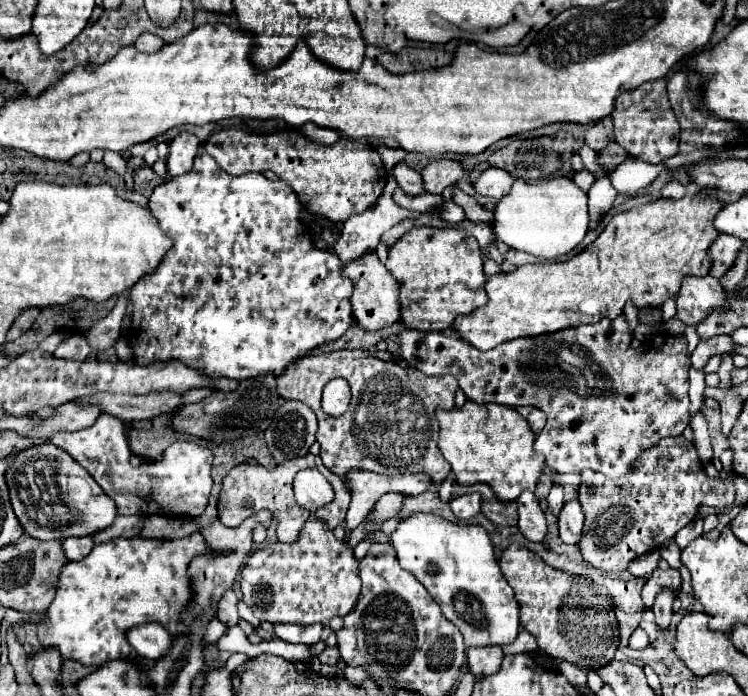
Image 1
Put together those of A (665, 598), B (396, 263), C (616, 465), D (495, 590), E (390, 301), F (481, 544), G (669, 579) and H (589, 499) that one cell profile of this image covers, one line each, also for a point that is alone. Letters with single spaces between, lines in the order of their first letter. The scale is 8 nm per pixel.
A
B
C
D F
E
G
H

